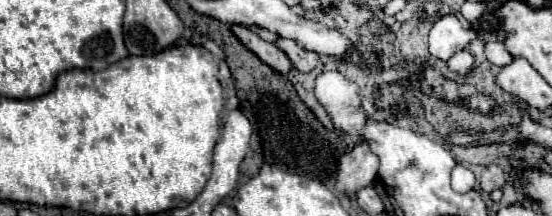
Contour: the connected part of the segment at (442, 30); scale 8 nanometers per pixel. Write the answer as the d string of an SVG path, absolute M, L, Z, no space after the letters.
M441 16L433 22L433 28L429 32L429 52L439 60L449 60L455 52L463 50L471 40L487 33L503 37L503 30L474 31L470 27L463 28L455 16Z

